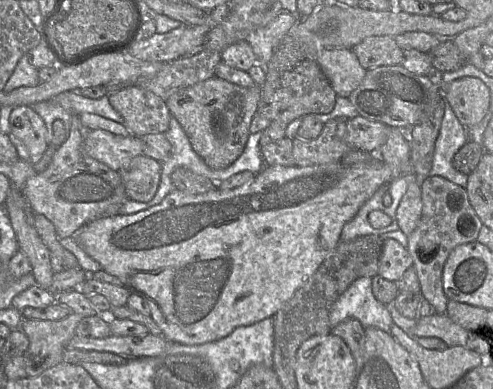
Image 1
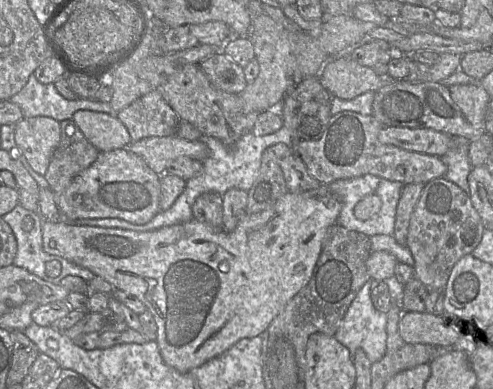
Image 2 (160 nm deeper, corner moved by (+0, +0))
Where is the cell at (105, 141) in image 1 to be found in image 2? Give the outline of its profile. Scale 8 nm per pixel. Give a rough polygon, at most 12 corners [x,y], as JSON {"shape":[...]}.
{"shape":[[173,136],[150,137],[126,147],[155,173],[188,157],[203,161],[203,138],[187,141]]}

